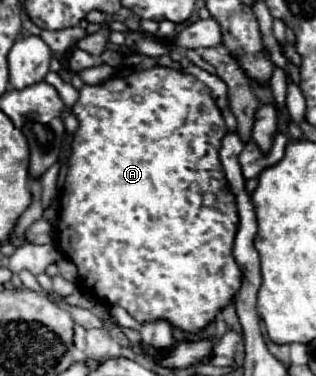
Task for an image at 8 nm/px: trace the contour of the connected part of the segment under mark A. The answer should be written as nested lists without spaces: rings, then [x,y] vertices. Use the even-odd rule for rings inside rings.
[[[153,66],[149,70],[133,72],[123,78],[111,78],[103,84],[95,84],[95,86],[85,84],[79,90],[79,100],[75,102],[75,106],[71,110],[77,118],[81,116],[79,118],[81,130],[77,128],[75,138],[73,138],[69,172],[65,178],[61,200],[59,200],[59,216],[61,218],[57,224],[55,240],[57,240],[59,250],[77,266],[81,286],[87,288],[89,292],[93,292],[99,300],[103,300],[107,304],[123,306],[137,322],[151,322],[151,320],[165,318],[173,326],[183,328],[187,332],[197,332],[197,330],[205,328],[209,322],[215,320],[215,314],[223,306],[231,304],[233,296],[237,294],[237,290],[241,286],[241,270],[233,258],[233,240],[235,240],[239,218],[237,218],[235,200],[227,188],[227,180],[225,180],[223,166],[219,160],[219,148],[221,148],[223,136],[227,134],[227,126],[221,116],[221,110],[217,108],[217,104],[211,98],[211,90],[191,74],[171,70],[165,66]],[[203,192],[219,192],[219,204],[211,206],[211,208],[205,206]]]

